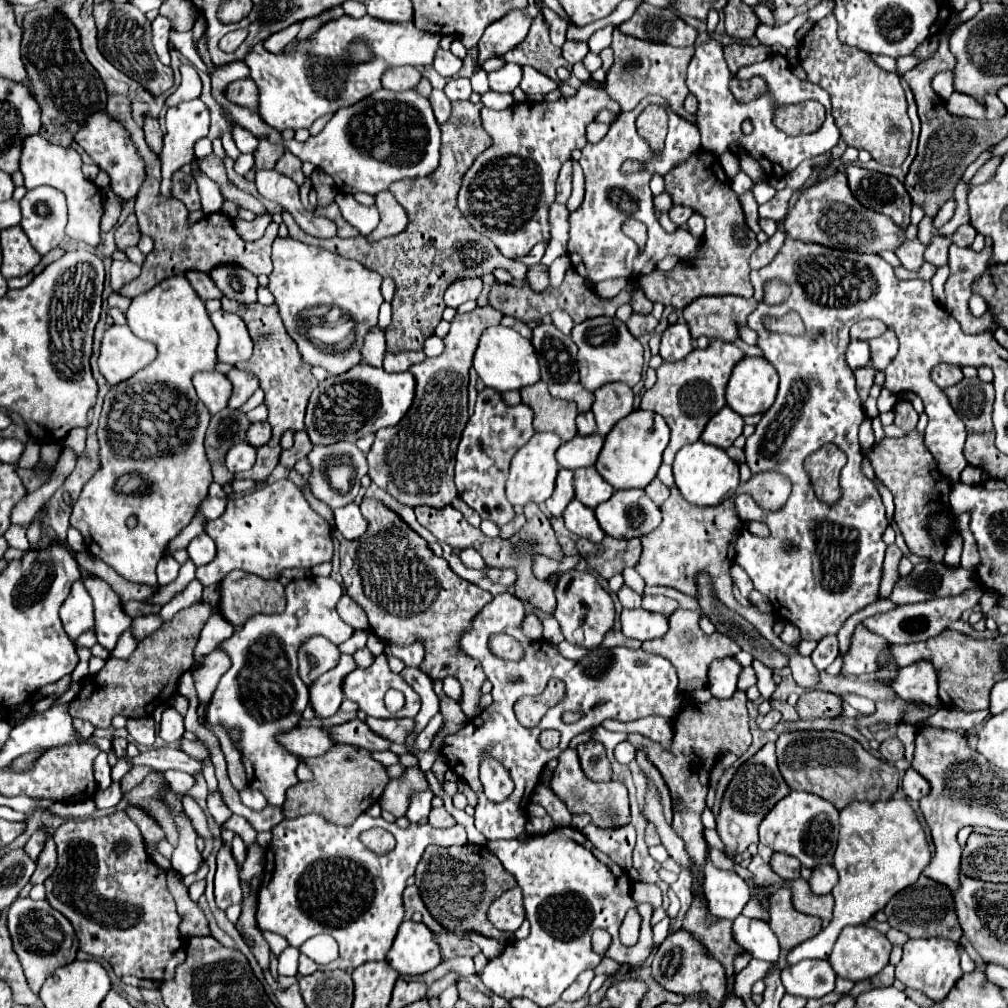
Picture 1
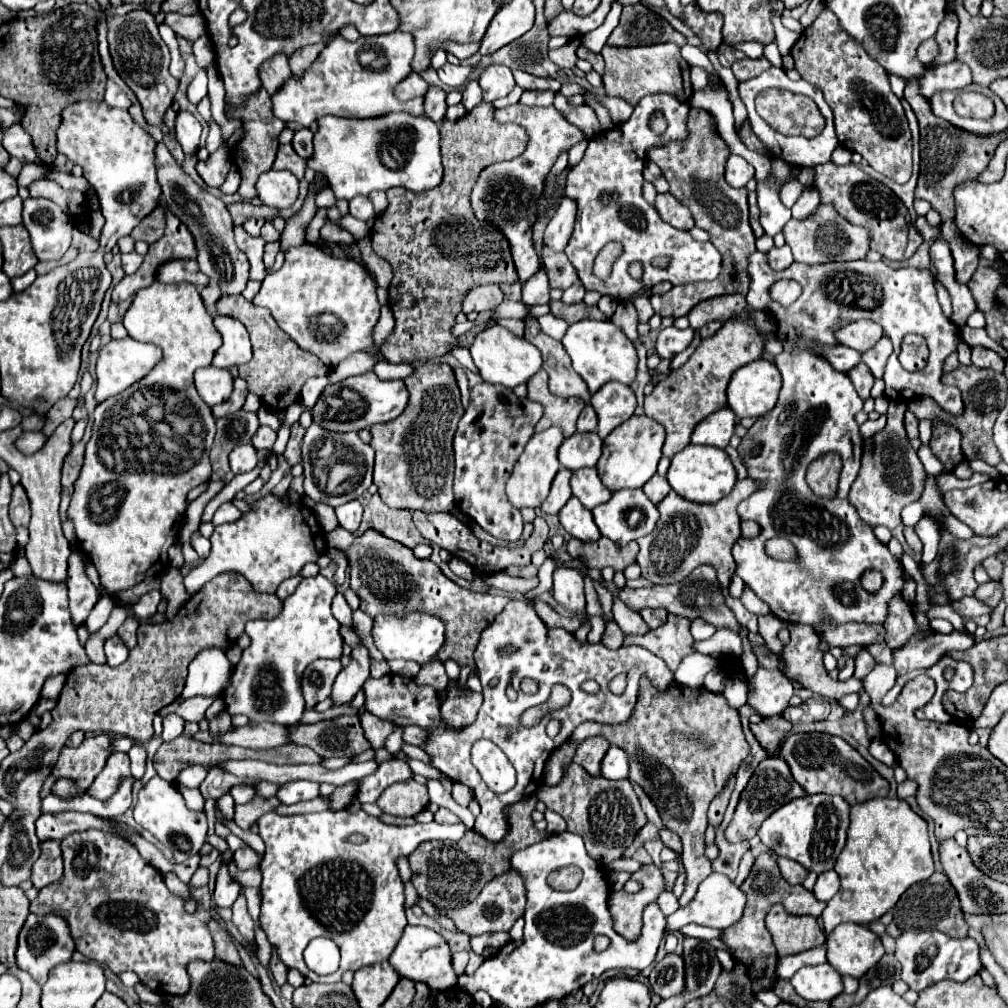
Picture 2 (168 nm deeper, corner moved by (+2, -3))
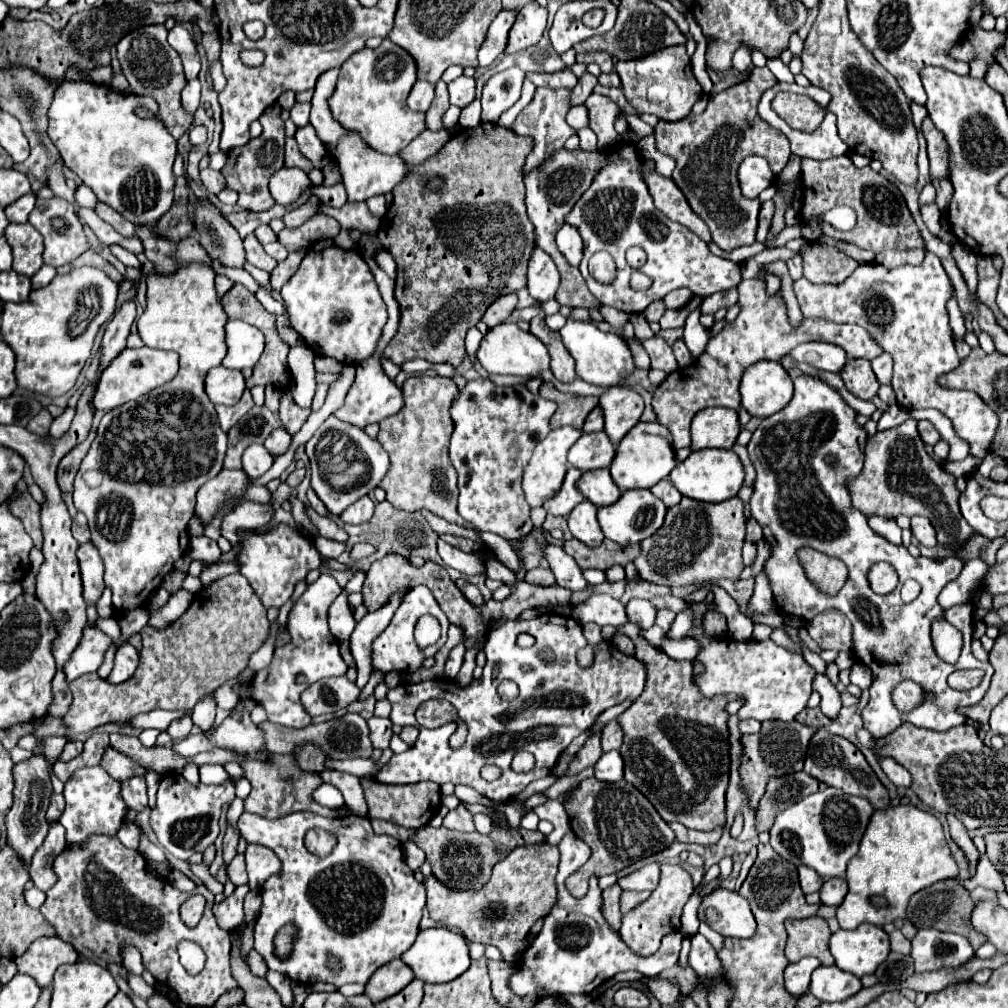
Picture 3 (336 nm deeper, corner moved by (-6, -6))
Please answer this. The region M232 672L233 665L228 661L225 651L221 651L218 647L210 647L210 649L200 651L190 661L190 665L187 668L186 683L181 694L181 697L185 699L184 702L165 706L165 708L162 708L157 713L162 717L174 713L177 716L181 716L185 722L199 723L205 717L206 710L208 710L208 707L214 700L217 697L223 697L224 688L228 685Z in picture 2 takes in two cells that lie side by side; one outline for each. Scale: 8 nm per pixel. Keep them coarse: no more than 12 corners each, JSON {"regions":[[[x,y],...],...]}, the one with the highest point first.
{"regions":[[[218,647],[190,661],[181,697],[223,697],[233,665]],[[193,696],[165,706],[162,717],[174,713],[199,723],[215,696]]]}

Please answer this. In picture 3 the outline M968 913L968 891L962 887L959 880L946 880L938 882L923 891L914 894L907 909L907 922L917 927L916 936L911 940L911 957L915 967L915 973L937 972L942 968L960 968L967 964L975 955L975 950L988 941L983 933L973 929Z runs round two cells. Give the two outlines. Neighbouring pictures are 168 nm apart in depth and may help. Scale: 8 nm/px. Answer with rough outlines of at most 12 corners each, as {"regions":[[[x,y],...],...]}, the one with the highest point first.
{"regions":[[[959,880],[914,894],[907,922],[917,930],[963,935],[974,950],[988,941],[973,929]],[[934,928],[911,940],[915,973],[960,968],[968,939]]]}

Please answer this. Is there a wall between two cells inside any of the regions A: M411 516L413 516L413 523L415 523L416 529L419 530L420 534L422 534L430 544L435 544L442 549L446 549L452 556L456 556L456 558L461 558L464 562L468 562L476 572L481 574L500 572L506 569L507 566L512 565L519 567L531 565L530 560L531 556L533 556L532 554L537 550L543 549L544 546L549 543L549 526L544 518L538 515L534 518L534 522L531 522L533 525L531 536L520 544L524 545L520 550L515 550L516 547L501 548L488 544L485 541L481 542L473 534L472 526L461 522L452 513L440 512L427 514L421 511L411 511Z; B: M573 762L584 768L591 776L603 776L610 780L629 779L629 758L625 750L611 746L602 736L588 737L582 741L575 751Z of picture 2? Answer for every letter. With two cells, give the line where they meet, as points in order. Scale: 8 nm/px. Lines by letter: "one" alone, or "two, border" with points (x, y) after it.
A: one
B: two, border (610, 745), (600, 762), (601, 774)

